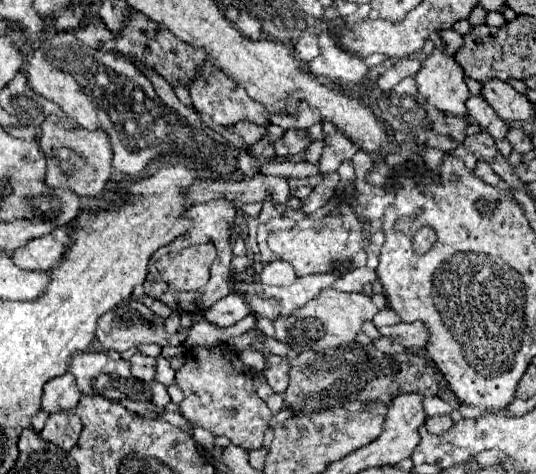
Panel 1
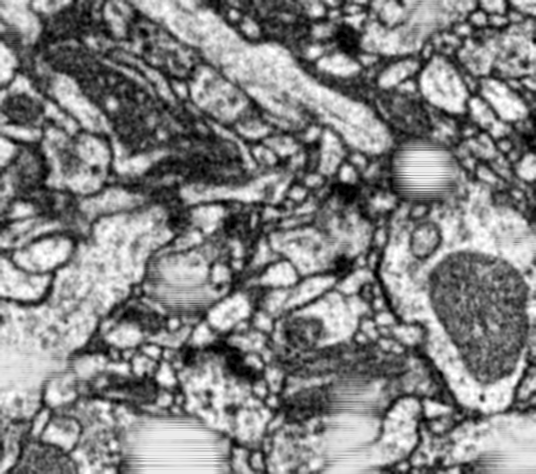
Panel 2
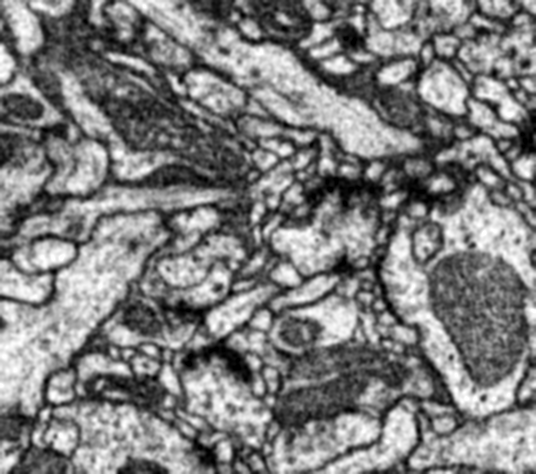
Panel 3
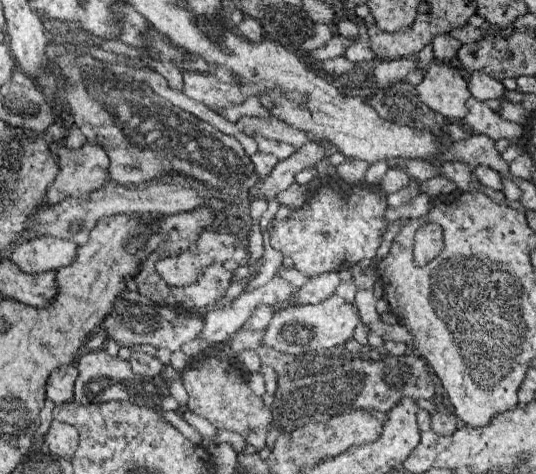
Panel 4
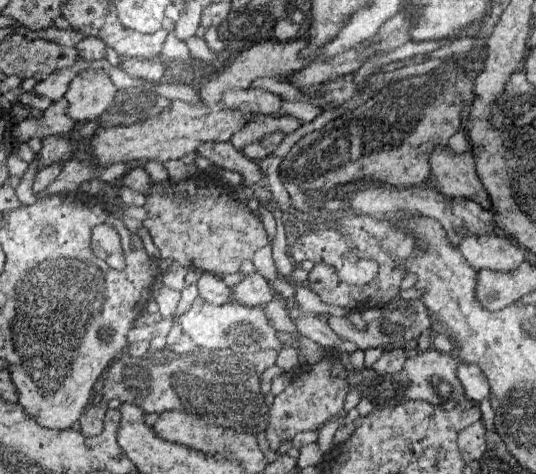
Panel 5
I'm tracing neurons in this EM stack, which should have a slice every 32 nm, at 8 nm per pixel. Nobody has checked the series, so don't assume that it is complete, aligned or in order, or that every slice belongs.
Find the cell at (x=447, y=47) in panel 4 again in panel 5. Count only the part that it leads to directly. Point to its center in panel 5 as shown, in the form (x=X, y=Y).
(x=89, y=49)

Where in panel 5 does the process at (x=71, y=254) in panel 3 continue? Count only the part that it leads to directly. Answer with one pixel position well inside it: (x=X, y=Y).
(x=493, y=252)

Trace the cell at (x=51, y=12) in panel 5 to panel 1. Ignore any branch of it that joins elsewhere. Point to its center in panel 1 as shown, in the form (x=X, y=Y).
(x=490, y=0)

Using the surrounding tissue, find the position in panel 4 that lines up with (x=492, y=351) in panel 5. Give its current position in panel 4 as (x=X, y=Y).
(x=43, y=351)

